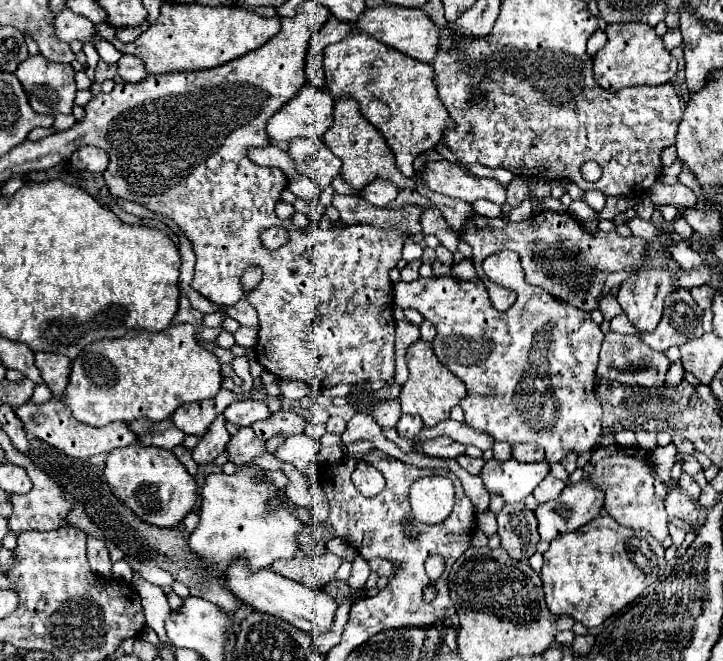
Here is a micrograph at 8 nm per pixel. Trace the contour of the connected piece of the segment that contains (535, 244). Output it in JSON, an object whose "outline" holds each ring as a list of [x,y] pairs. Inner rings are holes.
{"outline":[[[538,212],[522,222],[512,222],[508,216],[486,218],[474,214],[460,230],[460,238],[472,246],[472,262],[476,266],[478,278],[484,282],[490,300],[498,310],[508,310],[514,304],[514,290],[492,284],[486,278],[482,262],[494,252],[518,252],[528,284],[540,286],[550,296],[564,300],[580,310],[592,312],[614,286],[620,286],[628,276],[632,276],[632,270],[640,266],[640,256],[646,248],[646,240],[636,236],[622,238],[616,232],[602,232],[600,228],[596,232],[588,232],[570,212]],[[608,276],[612,276],[612,284],[608,282]]]}

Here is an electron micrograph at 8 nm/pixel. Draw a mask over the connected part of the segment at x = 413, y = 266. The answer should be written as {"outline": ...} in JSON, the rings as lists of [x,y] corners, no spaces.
{"outline":[[[422,260],[408,262],[408,264],[406,264],[406,268],[400,272],[400,274],[402,274],[402,280],[404,280],[404,282],[412,282],[412,280],[416,280],[416,278],[420,276],[420,274],[418,274],[420,266],[422,266]]]}

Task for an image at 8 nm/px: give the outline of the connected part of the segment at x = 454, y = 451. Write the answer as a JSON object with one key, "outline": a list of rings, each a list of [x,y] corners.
{"outline":[[[440,436],[436,440],[426,440],[426,442],[416,440],[414,448],[418,452],[424,452],[428,456],[438,456],[438,458],[456,458],[456,456],[464,454],[464,444],[454,442],[448,436]]]}

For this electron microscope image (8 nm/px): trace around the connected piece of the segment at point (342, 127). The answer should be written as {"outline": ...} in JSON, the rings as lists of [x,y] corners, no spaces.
{"outline":[[[340,98],[334,104],[334,122],[330,130],[324,134],[324,142],[328,148],[342,160],[340,176],[356,190],[362,190],[366,184],[370,184],[374,178],[384,178],[388,182],[394,182],[398,188],[416,188],[414,180],[404,178],[400,170],[396,168],[394,156],[390,148],[386,146],[386,140],[382,134],[360,114],[356,100],[352,98]]]}

